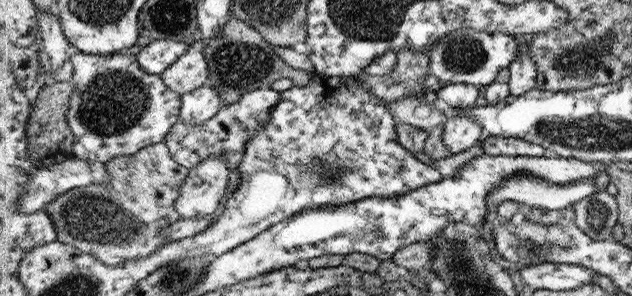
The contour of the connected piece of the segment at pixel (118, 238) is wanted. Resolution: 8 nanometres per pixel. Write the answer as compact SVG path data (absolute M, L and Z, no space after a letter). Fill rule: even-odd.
M167 141L147 146L135 156L114 158L108 162L108 169L112 174L108 184L74 188L47 205L45 210L55 223L59 233L58 240L72 245L80 252L97 257L109 266L117 266L124 265L127 261L147 258L173 241L166 230L177 221L185 219L177 210L176 202L183 194L183 185L191 170L173 158Z

